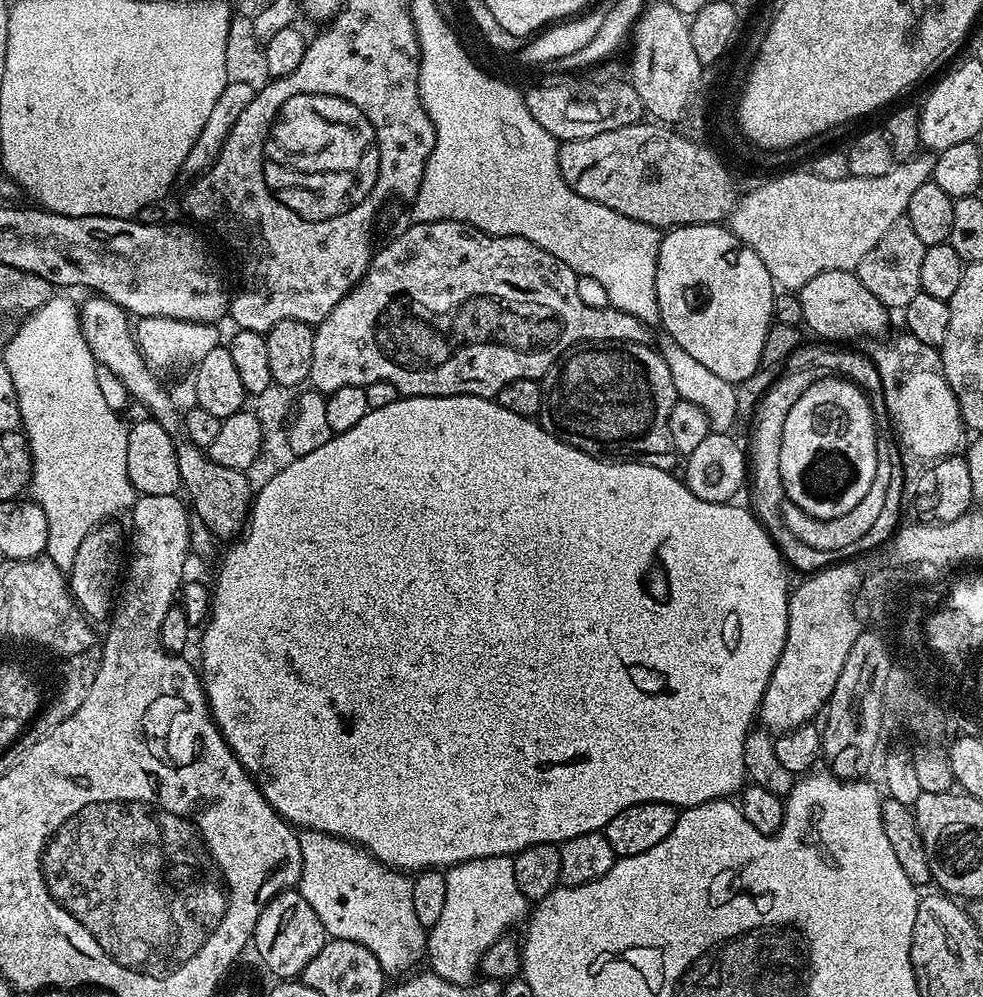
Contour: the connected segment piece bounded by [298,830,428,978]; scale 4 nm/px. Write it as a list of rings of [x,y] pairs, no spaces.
[[[311,830],[301,831],[299,838],[302,870],[298,891],[306,902],[310,902],[310,910],[318,914],[318,922],[322,922],[325,933],[334,940],[349,940],[366,946],[366,950],[378,958],[378,966],[382,966],[385,977],[400,978],[411,973],[415,969],[412,967],[425,959],[428,947],[426,929],[422,922],[418,922],[418,914],[414,914],[412,880],[405,873],[389,868],[351,840]]]

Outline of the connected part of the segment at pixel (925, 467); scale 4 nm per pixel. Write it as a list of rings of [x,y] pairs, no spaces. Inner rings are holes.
[[[907,332],[891,341],[879,341],[870,350],[872,360],[882,379],[887,421],[898,446],[902,470],[909,483],[920,483],[937,461],[957,453],[962,442],[964,423],[957,396],[943,376],[939,349],[930,347]]]

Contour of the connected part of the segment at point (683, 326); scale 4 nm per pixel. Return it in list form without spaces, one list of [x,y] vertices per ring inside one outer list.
[[[719,223],[681,224],[679,228],[673,228],[663,233],[660,241],[660,253],[658,254],[658,266],[656,267],[656,302],[660,311],[659,327],[662,326],[668,331],[665,332],[667,339],[678,342],[678,346],[682,346],[682,350],[686,350],[686,354],[691,354],[696,361],[702,362],[702,366],[706,366],[714,374],[718,374],[718,378],[726,378],[726,382],[737,385],[760,369],[762,366],[760,356],[765,355],[764,343],[768,337],[768,330],[774,323],[773,299],[774,283],[770,272],[763,265],[762,259],[755,253],[754,249],[744,245],[727,227],[721,226]]]

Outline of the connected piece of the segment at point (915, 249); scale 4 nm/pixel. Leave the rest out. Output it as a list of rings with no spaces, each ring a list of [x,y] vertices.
[[[906,218],[894,222],[887,230],[886,234],[879,238],[866,256],[854,269],[857,278],[882,302],[884,307],[889,310],[902,310],[906,302],[914,298],[914,294],[921,292],[920,283],[922,282],[922,258],[924,257],[925,244],[918,234],[914,234],[914,226]]]

